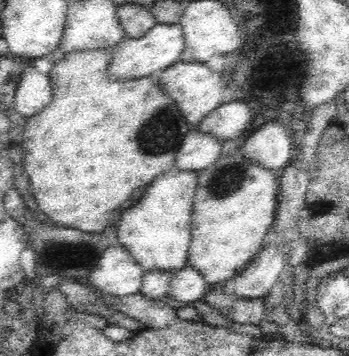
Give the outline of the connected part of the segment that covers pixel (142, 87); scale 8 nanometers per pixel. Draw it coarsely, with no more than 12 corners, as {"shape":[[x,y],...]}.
{"shape":[[110,50],[58,56],[21,164],[54,223],[104,230],[190,130]]}

